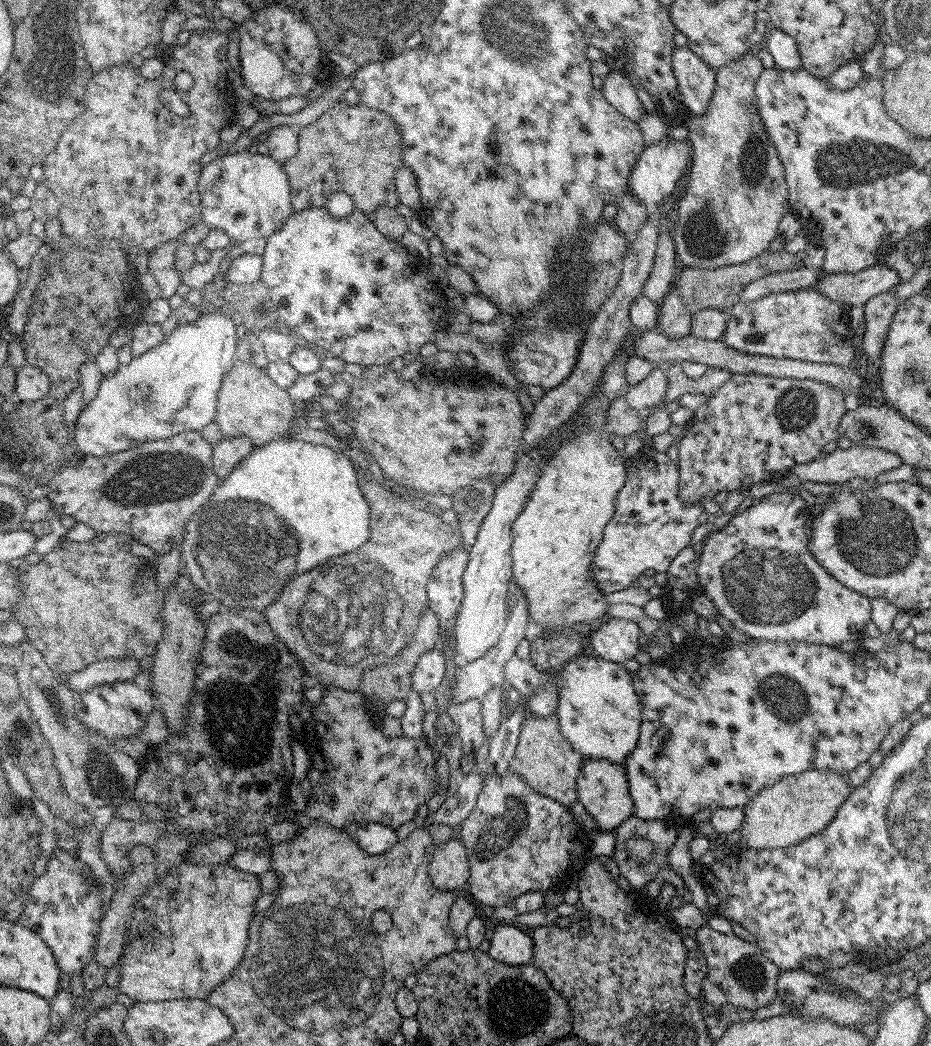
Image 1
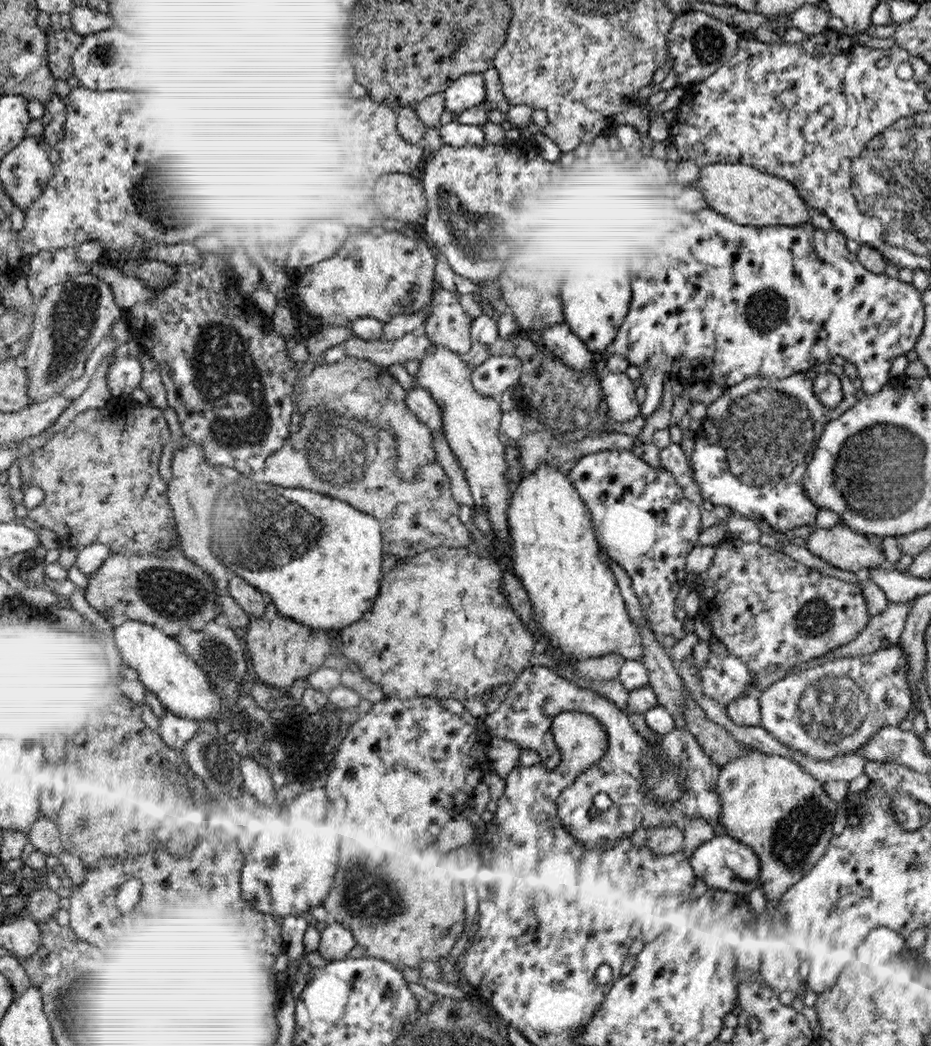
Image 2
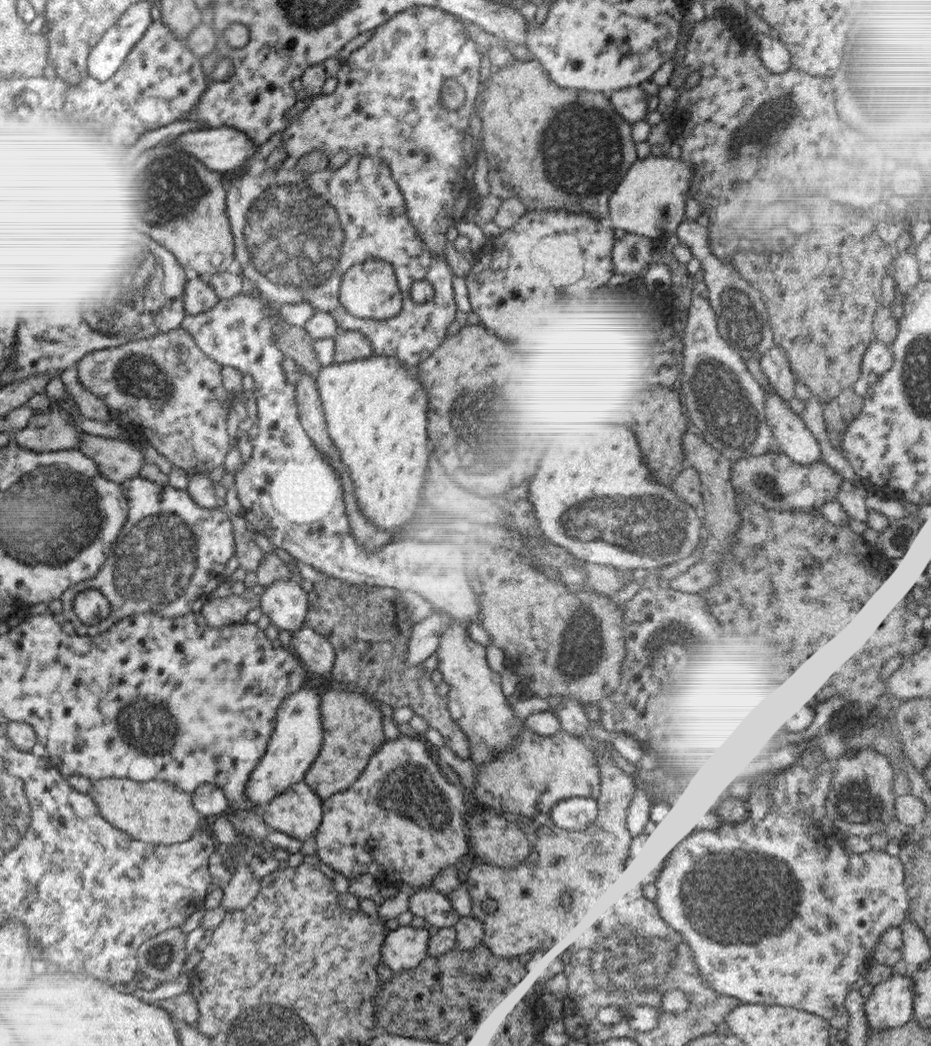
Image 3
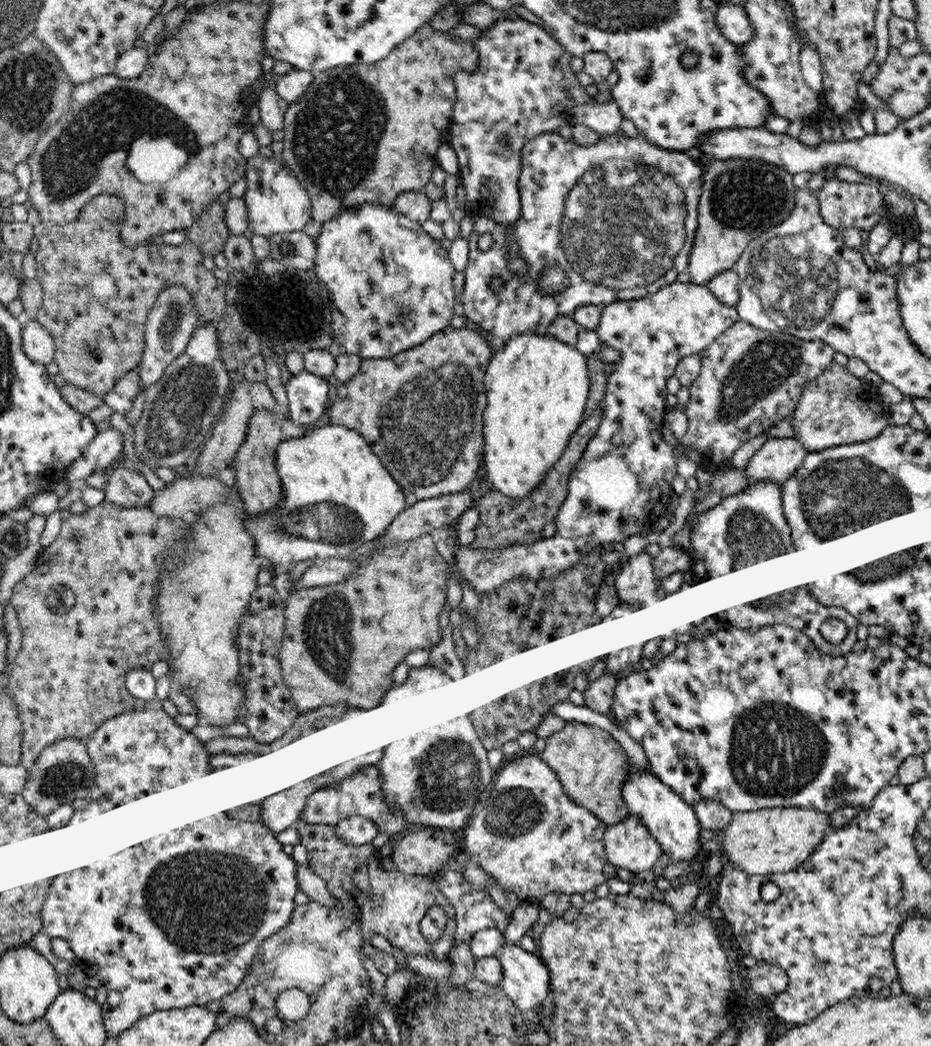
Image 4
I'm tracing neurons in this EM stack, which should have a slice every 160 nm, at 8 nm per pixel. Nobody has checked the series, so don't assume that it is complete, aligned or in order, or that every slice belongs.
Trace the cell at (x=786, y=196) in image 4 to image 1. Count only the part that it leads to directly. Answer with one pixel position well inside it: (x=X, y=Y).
(x=732, y=209)

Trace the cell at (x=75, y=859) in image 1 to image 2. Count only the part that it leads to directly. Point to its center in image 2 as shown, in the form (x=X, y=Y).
(x=24, y=174)

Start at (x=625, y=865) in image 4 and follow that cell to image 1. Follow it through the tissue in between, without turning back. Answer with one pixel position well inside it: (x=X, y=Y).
(x=604, y=793)

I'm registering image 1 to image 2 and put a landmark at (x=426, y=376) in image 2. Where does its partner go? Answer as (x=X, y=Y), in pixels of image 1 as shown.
(x=442, y=673)

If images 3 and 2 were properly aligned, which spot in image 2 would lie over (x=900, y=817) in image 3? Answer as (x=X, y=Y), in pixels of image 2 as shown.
(x=22, y=294)

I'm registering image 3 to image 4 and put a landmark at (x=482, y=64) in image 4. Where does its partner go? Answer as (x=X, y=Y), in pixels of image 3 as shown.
(x=436, y=75)

